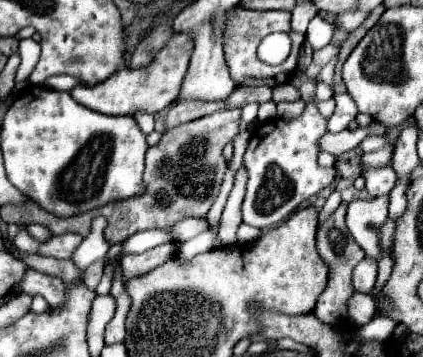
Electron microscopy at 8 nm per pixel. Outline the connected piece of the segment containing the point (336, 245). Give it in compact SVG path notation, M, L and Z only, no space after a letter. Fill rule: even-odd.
M340 203L340 207L328 217L328 221L318 229L318 235L316 235L318 253L320 253L322 261L330 267L330 275L328 275L328 285L320 295L313 313L328 325L338 325L340 321L346 319L346 315L348 315L348 299L356 291L354 285L352 285L352 271L366 257L366 253L362 253L362 247L354 241L354 237L350 237L350 231L346 229L346 221L344 221L346 207L348 207L348 203Z

